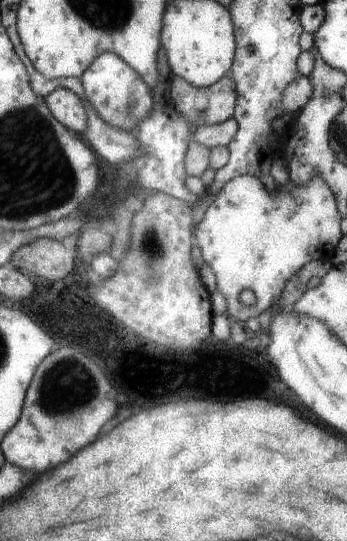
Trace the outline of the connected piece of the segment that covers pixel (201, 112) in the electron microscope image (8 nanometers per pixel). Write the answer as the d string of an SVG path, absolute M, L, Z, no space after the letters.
M228 74L210 87L195 87L182 78L173 81L172 104L192 125L216 125L235 115L238 85Z

